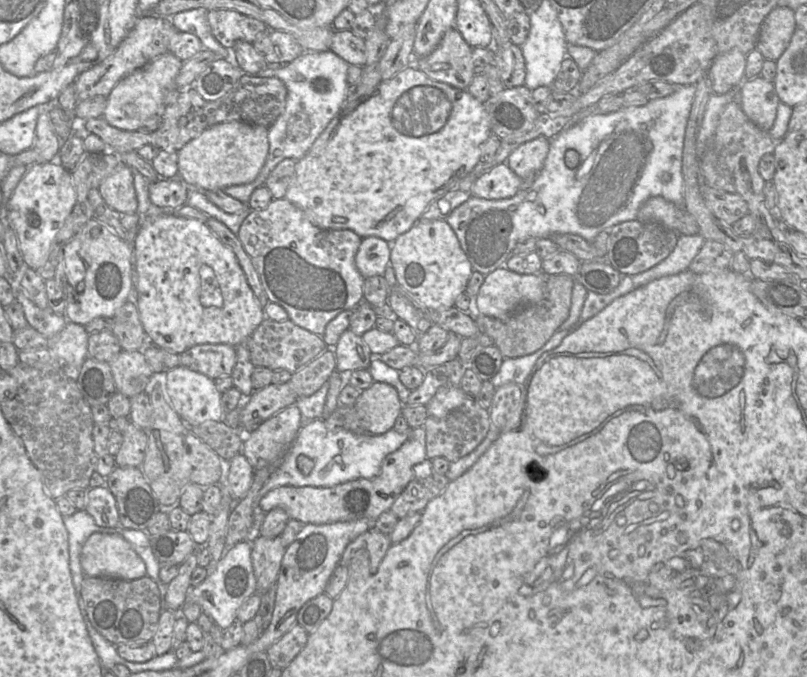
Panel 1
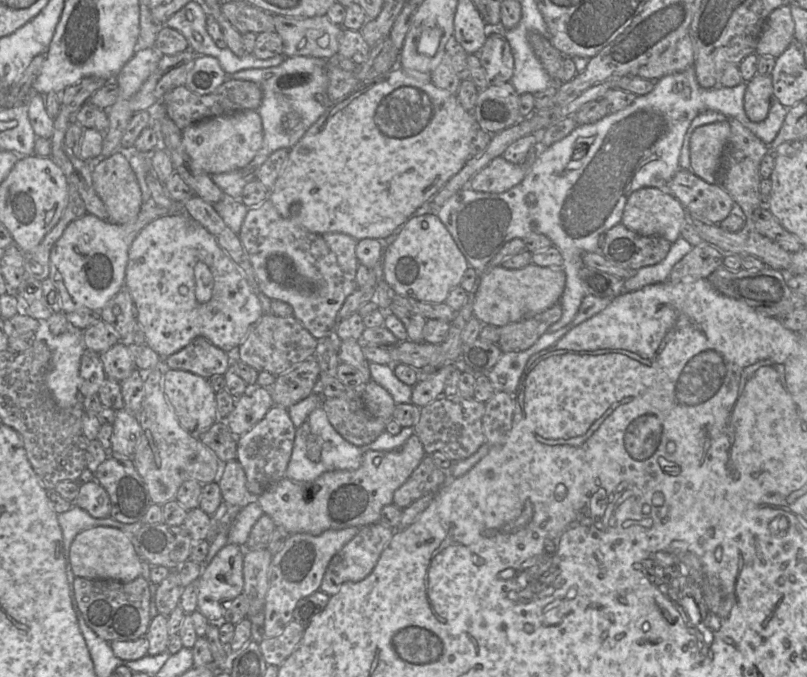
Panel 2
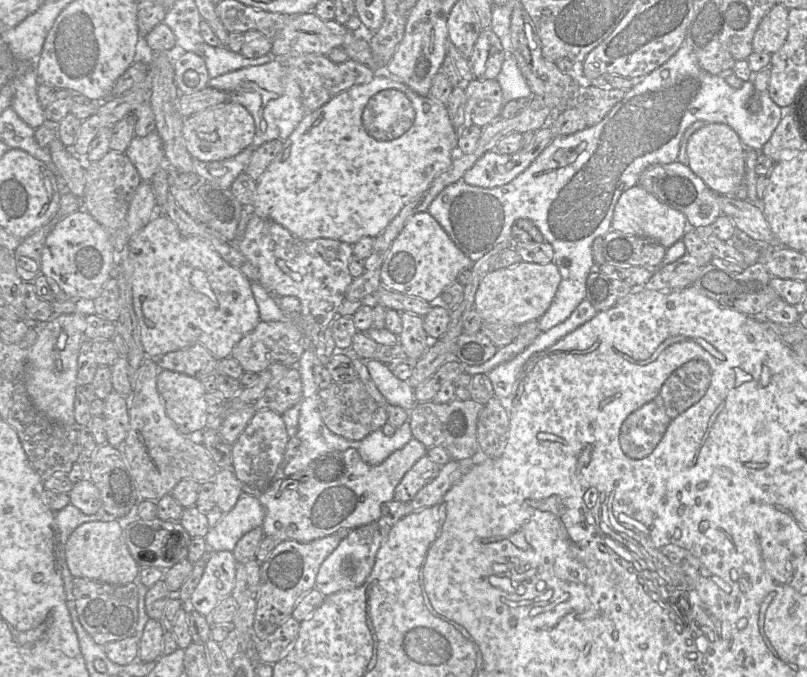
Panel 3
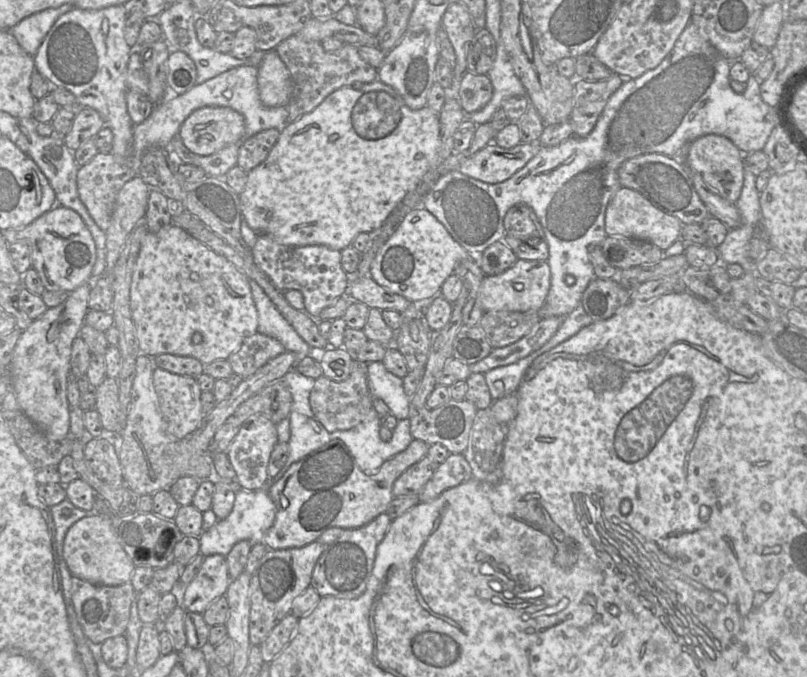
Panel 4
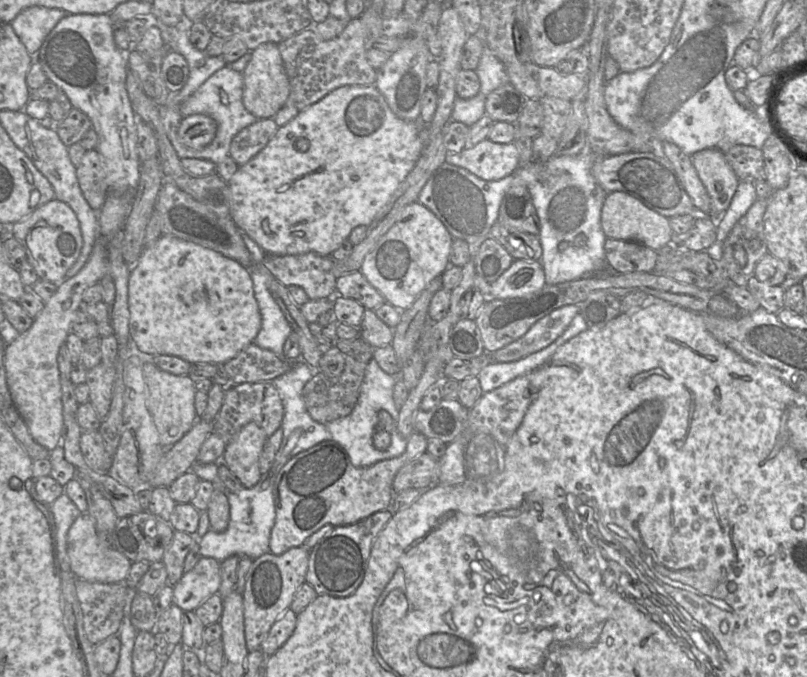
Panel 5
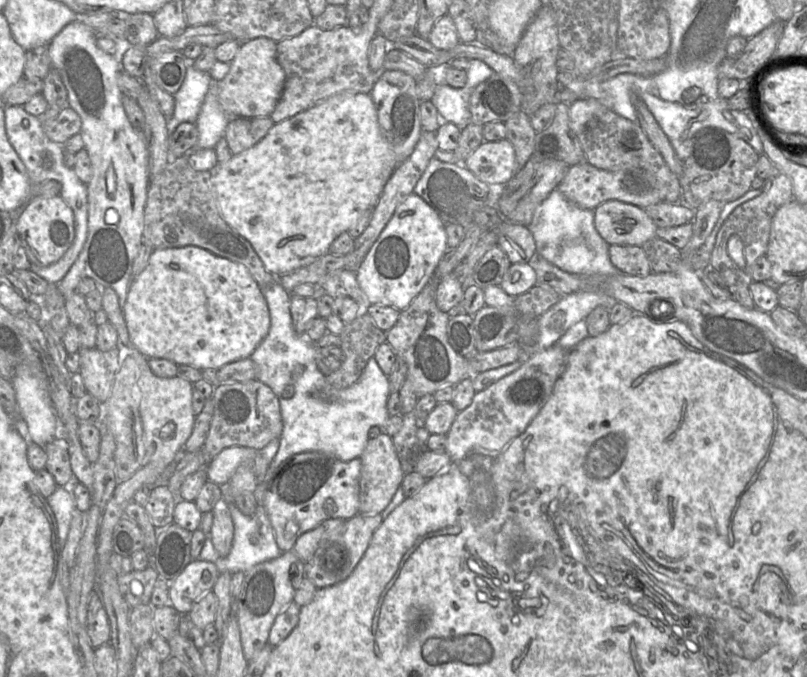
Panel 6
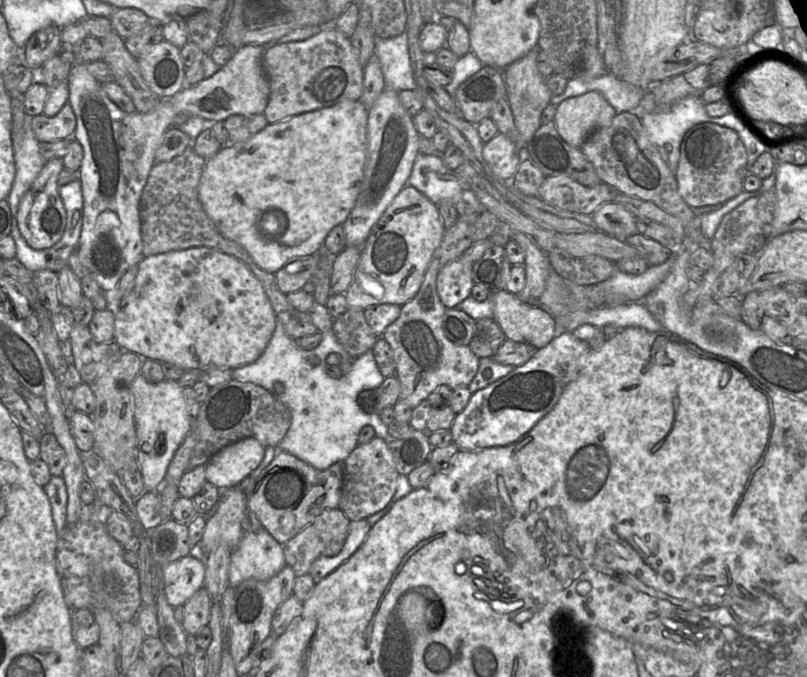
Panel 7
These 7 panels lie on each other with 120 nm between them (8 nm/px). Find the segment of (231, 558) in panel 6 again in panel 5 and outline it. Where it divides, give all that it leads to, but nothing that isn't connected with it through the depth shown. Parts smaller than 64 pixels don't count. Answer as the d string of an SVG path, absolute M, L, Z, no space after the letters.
M279 471L271 472L268 478L259 480L251 488L243 488L238 493L227 493L230 507L228 527L224 532L209 530L199 539L202 557L214 558L221 563L231 556L255 560L265 553L270 553L270 532L276 516L273 487L278 473Z

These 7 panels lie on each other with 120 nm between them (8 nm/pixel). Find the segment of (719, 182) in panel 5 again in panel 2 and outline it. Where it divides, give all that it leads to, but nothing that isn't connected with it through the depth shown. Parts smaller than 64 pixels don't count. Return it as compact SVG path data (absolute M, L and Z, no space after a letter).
M728 120L700 126L690 138L691 171L710 184L719 184L721 157L730 136Z

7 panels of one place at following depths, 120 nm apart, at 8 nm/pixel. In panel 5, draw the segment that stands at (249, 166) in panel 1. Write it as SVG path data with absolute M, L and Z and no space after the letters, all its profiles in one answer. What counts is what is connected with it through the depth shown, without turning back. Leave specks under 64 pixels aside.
M193 114L181 120L179 137L185 146L200 150L211 143L216 131L217 124L210 116Z

